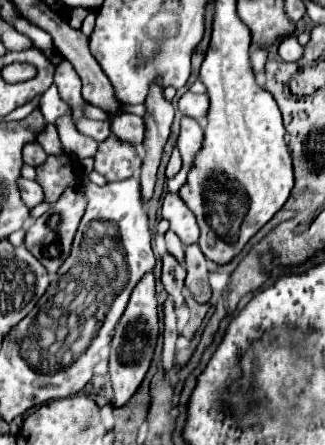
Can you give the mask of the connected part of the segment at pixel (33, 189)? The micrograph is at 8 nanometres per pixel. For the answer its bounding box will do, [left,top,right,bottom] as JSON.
[19,179,43,209]

